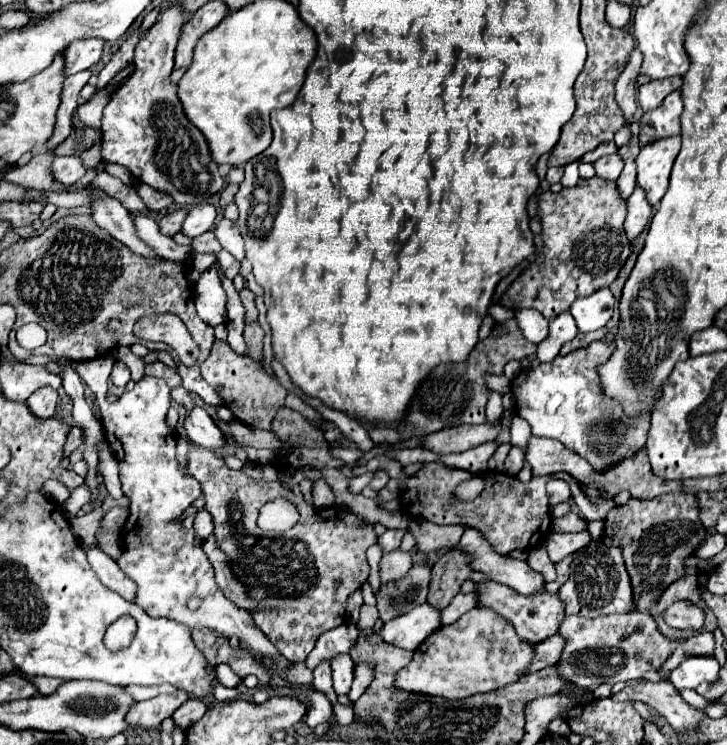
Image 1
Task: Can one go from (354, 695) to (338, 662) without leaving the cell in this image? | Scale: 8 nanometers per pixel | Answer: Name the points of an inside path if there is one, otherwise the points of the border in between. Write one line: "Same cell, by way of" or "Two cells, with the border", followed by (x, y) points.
Two cells, with the border (348, 695), (351, 692), (352, 684), (354, 682), (356, 663)

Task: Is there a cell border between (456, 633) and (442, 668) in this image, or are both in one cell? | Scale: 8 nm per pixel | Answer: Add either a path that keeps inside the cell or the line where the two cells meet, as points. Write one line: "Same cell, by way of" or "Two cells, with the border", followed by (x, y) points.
Same cell, by way of (452, 649), (442, 655)

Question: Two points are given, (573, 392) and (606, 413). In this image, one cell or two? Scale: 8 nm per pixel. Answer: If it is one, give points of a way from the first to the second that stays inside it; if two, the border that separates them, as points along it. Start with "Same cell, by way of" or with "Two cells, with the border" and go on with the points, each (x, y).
Same cell, by way of (575, 418)

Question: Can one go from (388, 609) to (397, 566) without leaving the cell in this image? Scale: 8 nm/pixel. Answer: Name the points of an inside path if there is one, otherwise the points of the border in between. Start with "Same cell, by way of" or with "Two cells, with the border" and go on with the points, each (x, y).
Two cells, with the border (382, 583), (388, 584), (389, 582), (401, 580), (401, 578), (407, 576), (414, 564)

